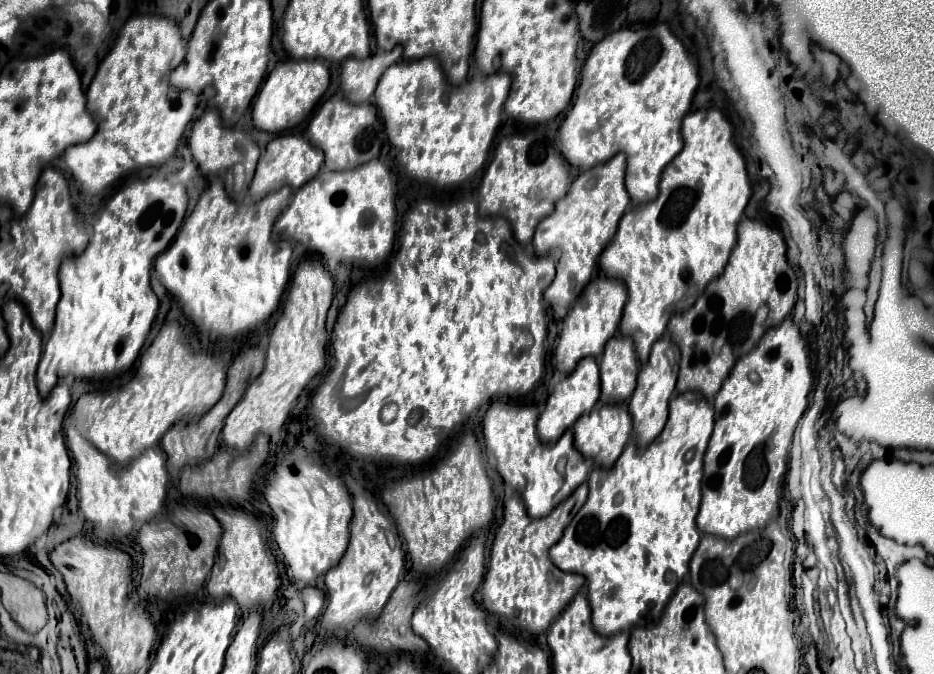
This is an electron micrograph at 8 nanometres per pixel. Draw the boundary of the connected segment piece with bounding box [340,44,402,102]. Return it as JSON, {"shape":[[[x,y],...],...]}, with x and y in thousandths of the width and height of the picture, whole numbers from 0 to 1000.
{"shape":[[[428,65],[418,77],[403,77],[390,89],[381,89],[375,83],[366,92],[364,110],[364,136],[375,151],[394,151],[403,134],[403,125],[409,107],[424,95],[430,83]]]}

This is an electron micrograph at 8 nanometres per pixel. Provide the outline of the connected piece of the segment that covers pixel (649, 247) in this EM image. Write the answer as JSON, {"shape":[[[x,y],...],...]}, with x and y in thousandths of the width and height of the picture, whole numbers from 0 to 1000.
{"shape":[[[769,163],[737,166],[730,181],[732,220],[709,255],[707,288],[666,320],[660,350],[642,380],[647,407],[670,418],[672,448],[664,493],[679,504],[687,540],[719,466],[745,448],[756,421],[771,409],[788,365],[788,338],[805,279],[784,202],[784,184]]]}

